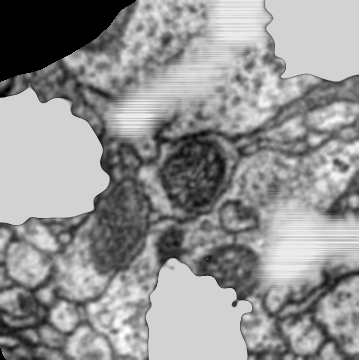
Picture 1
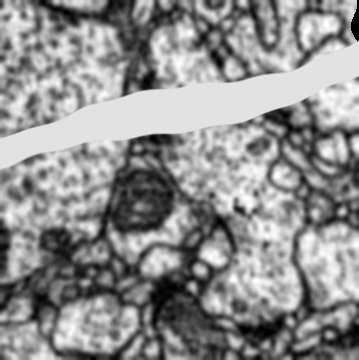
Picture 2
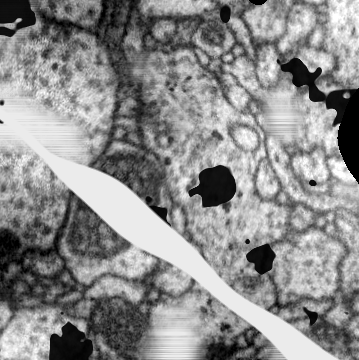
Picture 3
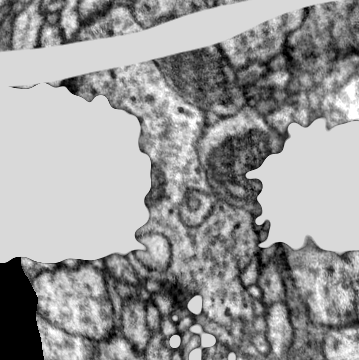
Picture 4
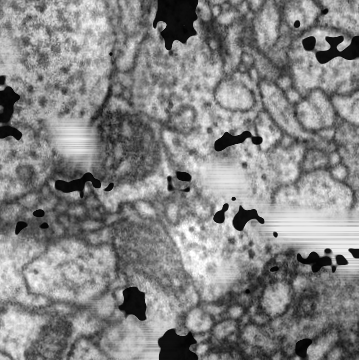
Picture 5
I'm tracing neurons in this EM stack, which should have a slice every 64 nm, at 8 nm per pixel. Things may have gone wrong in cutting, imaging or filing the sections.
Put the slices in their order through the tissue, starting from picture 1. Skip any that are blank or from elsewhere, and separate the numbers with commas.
1, 4, 5, 3, 2

